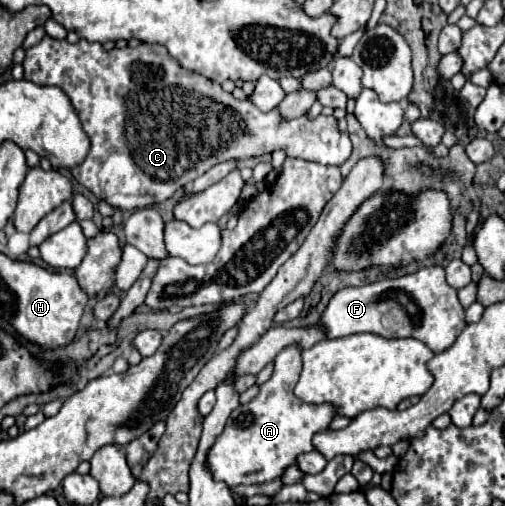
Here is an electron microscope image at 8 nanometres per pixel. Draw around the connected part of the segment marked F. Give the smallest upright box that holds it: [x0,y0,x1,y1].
[317,265,467,353]

